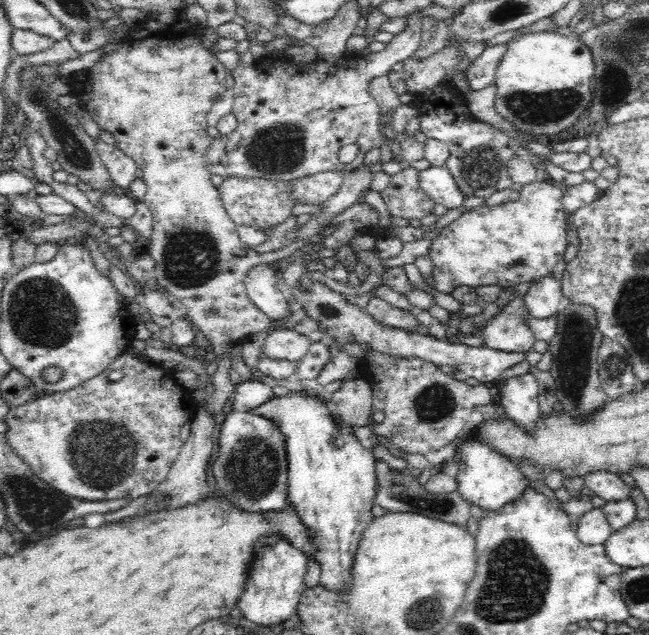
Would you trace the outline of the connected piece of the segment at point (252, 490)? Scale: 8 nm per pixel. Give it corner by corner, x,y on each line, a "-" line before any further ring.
250,380
239,383
234,389
231,396
233,402
232,411
228,413
222,426
220,426
220,434
218,434
218,443
220,450
218,457
212,462
212,474
216,480
216,488
220,492
220,496
228,498
236,508
240,508
242,512
268,512
276,513
288,508
288,461
286,460
286,444
285,437
276,423
266,416
253,414
252,410
265,404
272,399
273,388
263,384
261,381

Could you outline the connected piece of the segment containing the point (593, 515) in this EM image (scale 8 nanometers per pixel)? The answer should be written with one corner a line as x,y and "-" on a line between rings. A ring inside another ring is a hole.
594,508
590,512
586,512
578,521
579,524
575,529
577,537
581,543
589,547
602,545
613,533
612,527
601,508

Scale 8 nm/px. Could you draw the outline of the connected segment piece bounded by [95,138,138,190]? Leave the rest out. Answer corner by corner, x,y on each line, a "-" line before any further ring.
96,139
96,151
100,155
105,169
109,171
112,180
119,189
127,190
131,182
136,180
138,166
133,158
124,154
118,145
108,145
101,139

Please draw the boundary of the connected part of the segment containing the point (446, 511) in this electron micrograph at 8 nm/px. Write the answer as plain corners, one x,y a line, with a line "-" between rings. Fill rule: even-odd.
375,459
375,469
377,478
377,493
374,496
375,504
380,505
388,513
414,512
415,514
422,514
427,518
434,518
466,527
466,522
471,517
471,504
464,500
457,490
440,494
430,493
425,485
420,485
420,482
418,482
414,475
395,470
380,459

